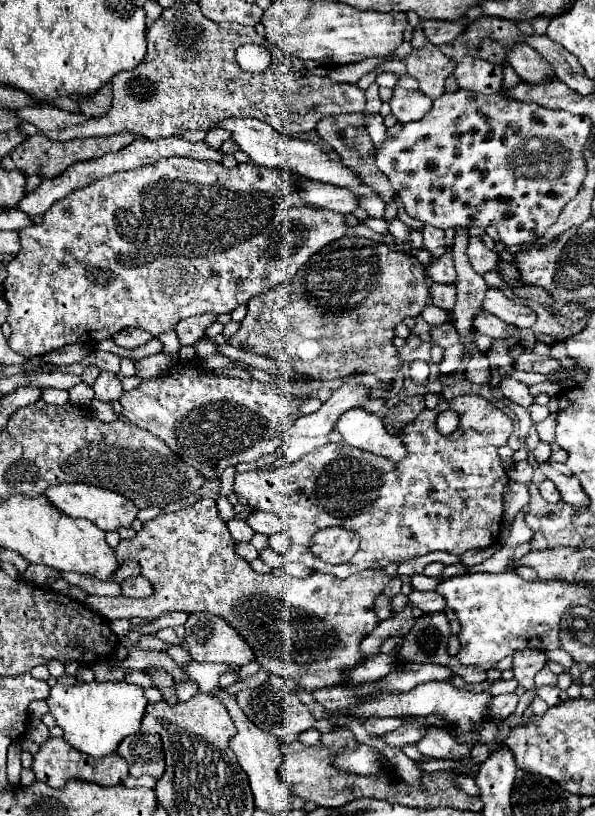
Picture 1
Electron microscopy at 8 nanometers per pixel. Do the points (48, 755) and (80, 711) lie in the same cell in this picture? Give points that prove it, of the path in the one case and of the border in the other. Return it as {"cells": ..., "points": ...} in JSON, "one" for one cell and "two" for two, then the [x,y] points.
{"cells":"two","points":[[62,736],[66,738],[67,744],[70,744],[74,749],[82,751],[82,753],[86,753],[86,755],[95,759]]}

